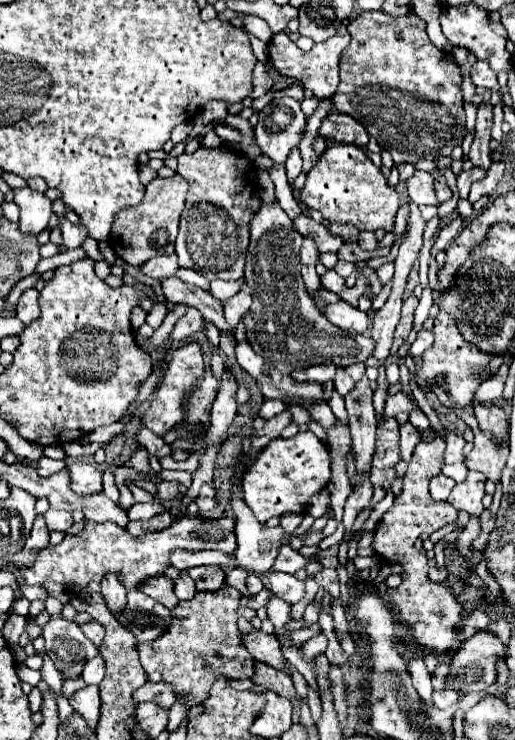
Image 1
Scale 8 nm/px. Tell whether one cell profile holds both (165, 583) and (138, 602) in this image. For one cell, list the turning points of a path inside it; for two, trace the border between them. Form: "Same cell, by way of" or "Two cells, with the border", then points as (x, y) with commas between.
Two cells, with the border (140, 591), (143, 591), (145, 594), (147, 594), (147, 596), (150, 596), (151, 598), (154, 598), (155, 600), (162, 602), (167, 608), (171, 609)

